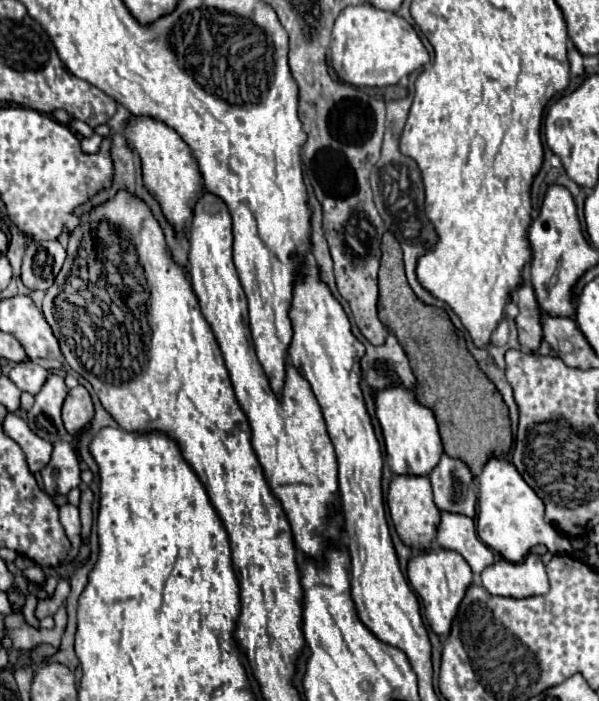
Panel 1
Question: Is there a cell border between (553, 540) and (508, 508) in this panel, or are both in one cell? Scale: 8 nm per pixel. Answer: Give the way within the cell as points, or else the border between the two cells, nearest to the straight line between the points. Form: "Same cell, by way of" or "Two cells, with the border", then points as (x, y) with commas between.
Same cell, by way of (537, 520)

